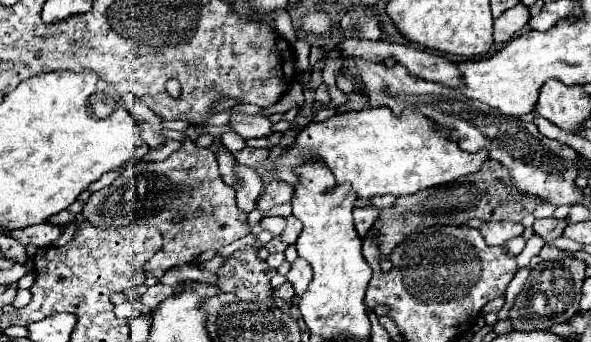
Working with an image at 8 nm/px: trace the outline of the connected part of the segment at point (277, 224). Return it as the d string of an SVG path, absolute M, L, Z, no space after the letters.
M270 216L270 218L262 218L260 220L262 228L272 232L272 236L280 236L282 230L286 228L286 218L278 218L278 216Z

